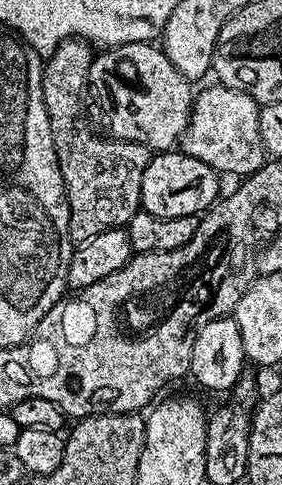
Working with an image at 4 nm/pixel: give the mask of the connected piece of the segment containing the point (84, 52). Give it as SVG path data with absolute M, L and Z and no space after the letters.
M65 40L60 46L56 46L53 54L45 57L42 66L44 106L48 110L48 126L52 126L52 142L56 146L56 158L66 187L66 205L70 211L70 243L74 246L88 242L88 238L96 238L96 234L104 234L104 230L125 226L138 213L142 203L140 186L144 182L144 170L152 155L151 149L143 144L111 140L99 134L88 123L84 97L88 70L95 55L95 49L86 41Z

